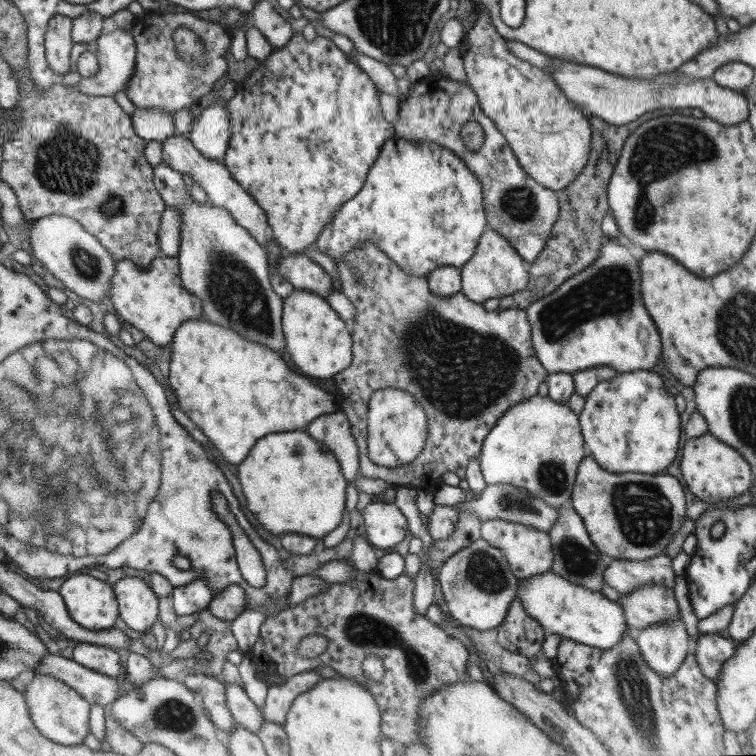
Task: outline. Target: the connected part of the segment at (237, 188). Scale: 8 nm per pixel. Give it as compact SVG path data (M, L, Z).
M170 138L168 141L161 142L161 145L163 145L164 162L183 174L192 176L197 184L202 185L211 205L217 208L226 208L232 218L237 221L237 224L246 228L259 241L259 244L265 246L266 242L269 242L271 236L267 232L271 232L271 230L267 224L265 210L256 201L256 198L249 194L236 178L233 178L231 171L222 160L208 159L193 145L190 139Z

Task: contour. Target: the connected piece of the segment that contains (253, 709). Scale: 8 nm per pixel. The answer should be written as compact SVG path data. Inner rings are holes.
M226 683L226 695L230 711L237 724L258 733L258 728L261 728L266 718L263 710L260 710L250 696L247 696L245 687L239 686L239 684Z

